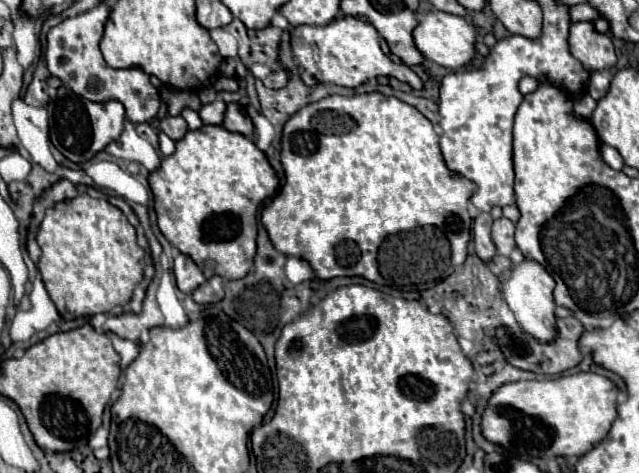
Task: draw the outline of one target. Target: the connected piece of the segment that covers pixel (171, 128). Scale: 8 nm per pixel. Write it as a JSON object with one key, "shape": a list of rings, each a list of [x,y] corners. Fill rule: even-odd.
{"shape":[[[166,116],[164,120],[160,120],[160,128],[162,128],[162,132],[168,134],[174,142],[180,140],[180,138],[184,138],[184,134],[188,132],[188,126],[186,126],[186,122],[184,122],[182,116],[176,116],[176,118]]]}

